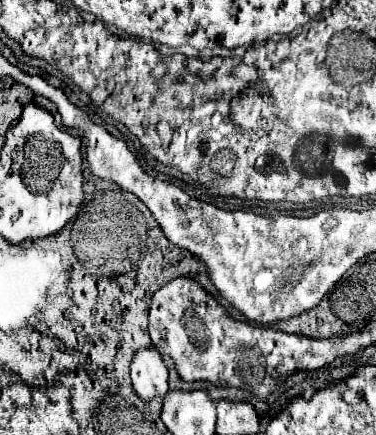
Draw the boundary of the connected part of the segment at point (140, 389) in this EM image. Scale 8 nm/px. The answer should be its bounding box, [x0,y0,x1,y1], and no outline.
[131,348,169,402]

